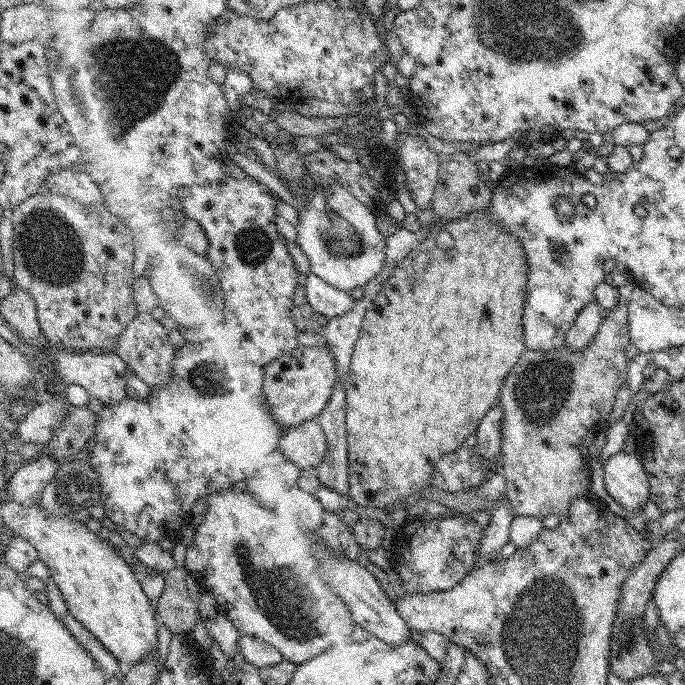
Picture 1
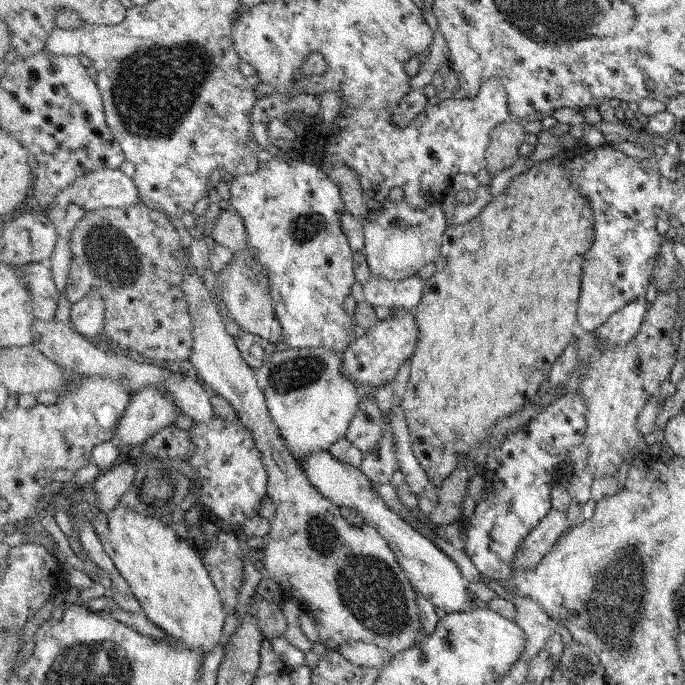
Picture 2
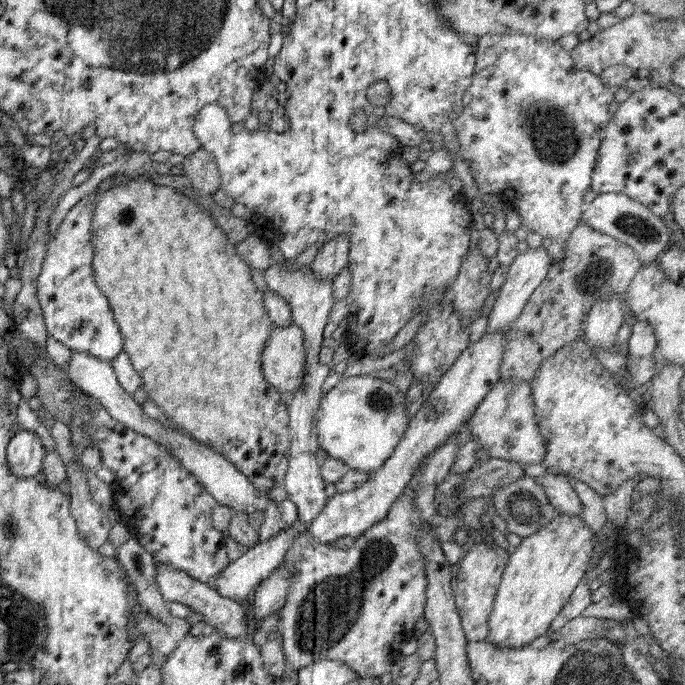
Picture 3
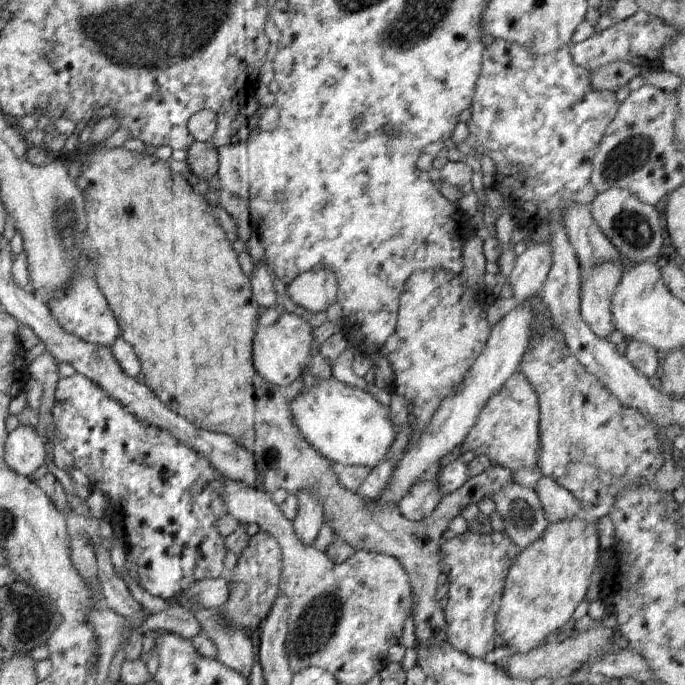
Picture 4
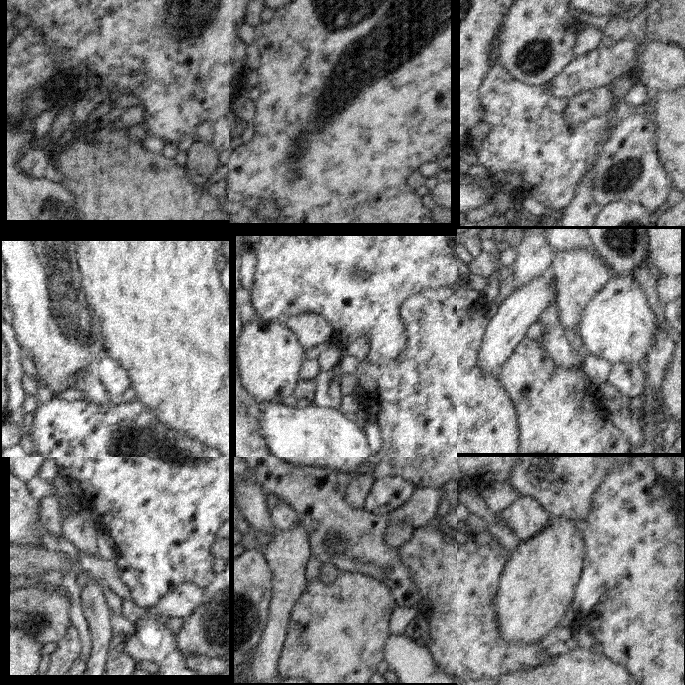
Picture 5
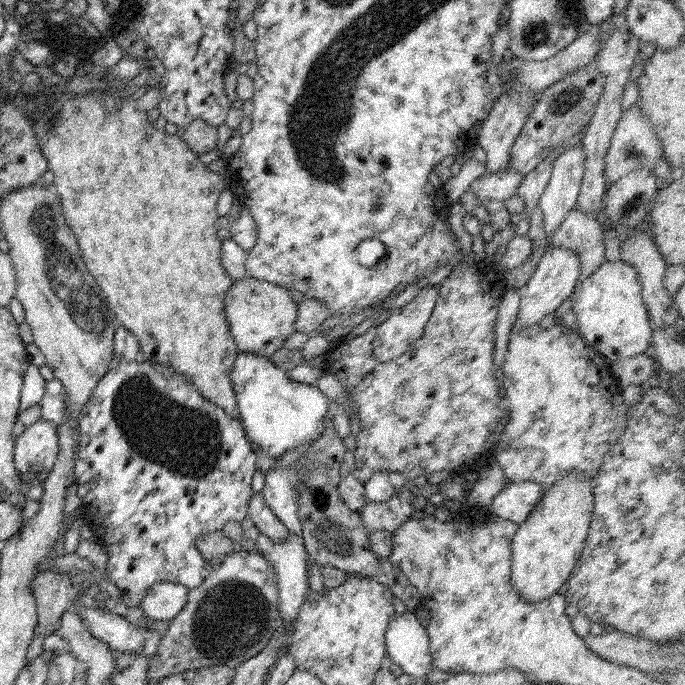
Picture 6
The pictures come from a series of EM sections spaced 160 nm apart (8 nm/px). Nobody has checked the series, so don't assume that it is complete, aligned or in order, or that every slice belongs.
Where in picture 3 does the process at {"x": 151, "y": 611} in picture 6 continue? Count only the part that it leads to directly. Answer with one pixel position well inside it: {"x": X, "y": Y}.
{"x": 240, "y": 577}

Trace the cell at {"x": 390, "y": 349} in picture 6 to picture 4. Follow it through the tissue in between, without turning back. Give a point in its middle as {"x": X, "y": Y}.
{"x": 382, "y": 41}

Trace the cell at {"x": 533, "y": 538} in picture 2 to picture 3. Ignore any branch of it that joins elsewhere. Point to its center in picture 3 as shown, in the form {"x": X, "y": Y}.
{"x": 229, "y": 617}

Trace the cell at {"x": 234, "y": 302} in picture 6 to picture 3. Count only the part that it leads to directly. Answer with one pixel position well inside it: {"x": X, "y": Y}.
{"x": 282, "y": 360}

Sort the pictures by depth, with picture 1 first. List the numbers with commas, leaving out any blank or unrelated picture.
1, 2, 3, 4, 5, 6

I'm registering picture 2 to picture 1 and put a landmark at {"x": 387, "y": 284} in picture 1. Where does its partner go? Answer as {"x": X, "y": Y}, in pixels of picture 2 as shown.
{"x": 439, "y": 262}

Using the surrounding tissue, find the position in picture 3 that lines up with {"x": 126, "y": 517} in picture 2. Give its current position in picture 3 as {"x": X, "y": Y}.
{"x": 567, "y": 535}

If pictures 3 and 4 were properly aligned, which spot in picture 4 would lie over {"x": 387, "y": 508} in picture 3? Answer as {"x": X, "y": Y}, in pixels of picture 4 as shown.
{"x": 393, "y": 513}

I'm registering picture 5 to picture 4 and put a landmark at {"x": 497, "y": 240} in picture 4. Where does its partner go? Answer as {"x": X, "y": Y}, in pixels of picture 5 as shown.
{"x": 485, "y": 255}

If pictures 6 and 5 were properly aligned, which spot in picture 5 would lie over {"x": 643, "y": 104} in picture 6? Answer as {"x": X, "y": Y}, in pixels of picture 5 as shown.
{"x": 633, "y": 133}

